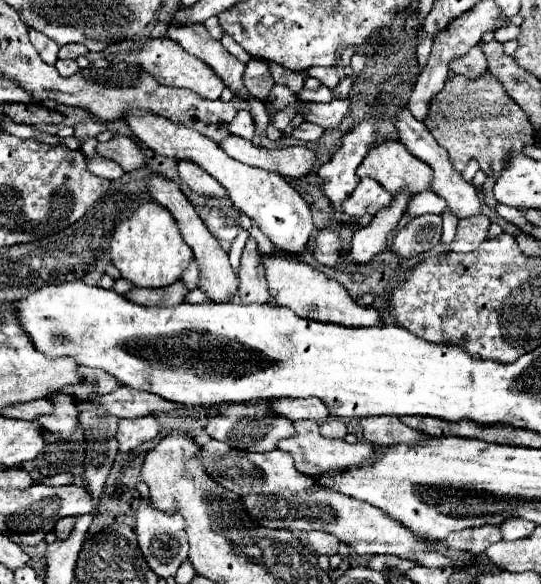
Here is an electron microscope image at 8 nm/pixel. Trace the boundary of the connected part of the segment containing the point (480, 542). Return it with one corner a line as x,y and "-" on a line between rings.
483,525
475,529
463,529
457,533
451,533
447,539
439,541
439,547
451,547
459,551
473,551
473,555
481,555
491,543
497,543
501,539
499,527

